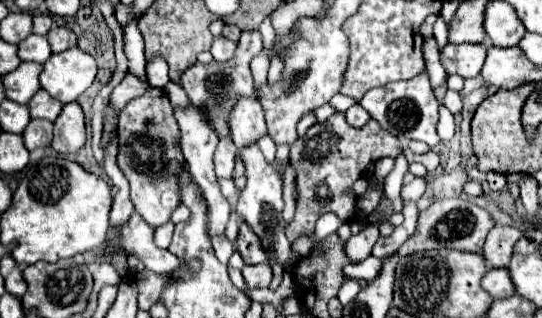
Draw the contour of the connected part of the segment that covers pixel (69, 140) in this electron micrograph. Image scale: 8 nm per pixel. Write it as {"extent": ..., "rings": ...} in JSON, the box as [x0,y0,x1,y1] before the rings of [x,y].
{"extent":[52,103,86,153],"rings":[[[78,103],[64,105],[62,113],[54,121],[54,141],[52,149],[56,153],[76,153],[86,143],[86,123],[84,113]]]}

